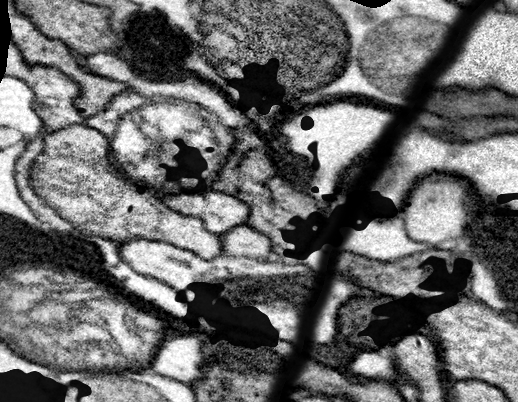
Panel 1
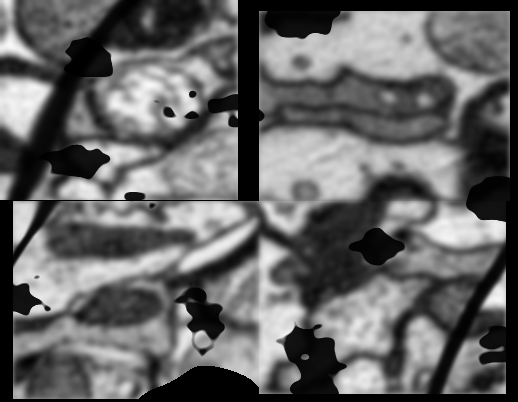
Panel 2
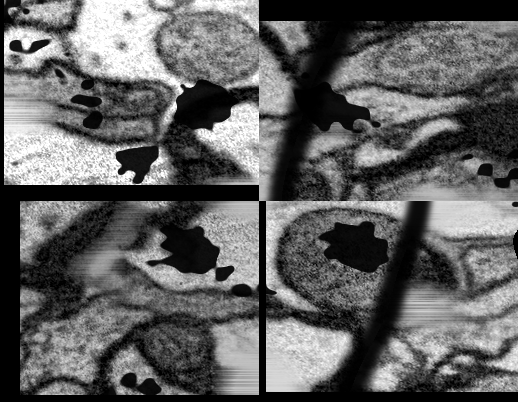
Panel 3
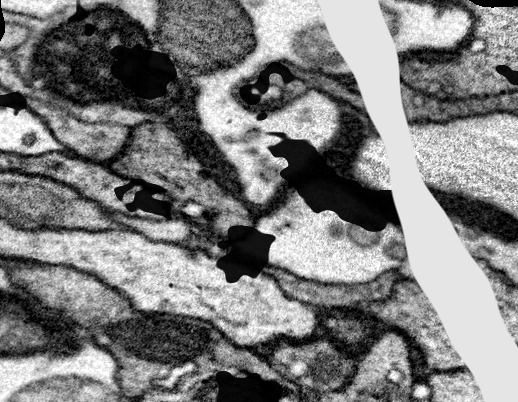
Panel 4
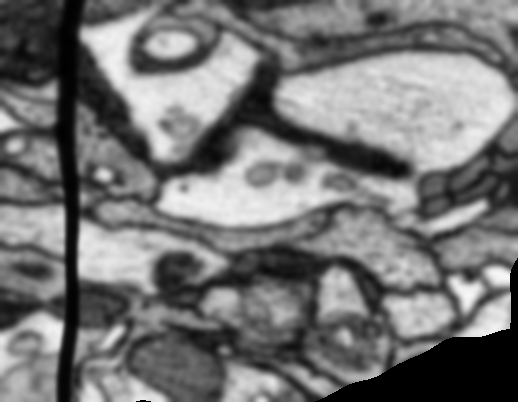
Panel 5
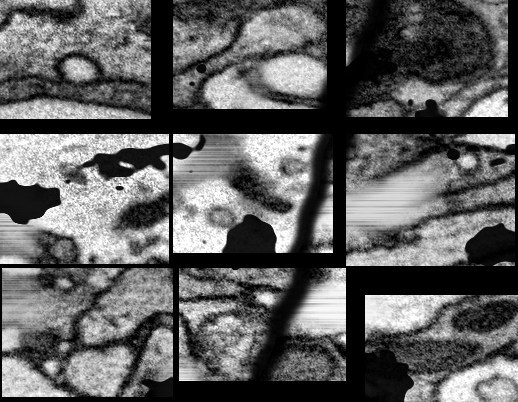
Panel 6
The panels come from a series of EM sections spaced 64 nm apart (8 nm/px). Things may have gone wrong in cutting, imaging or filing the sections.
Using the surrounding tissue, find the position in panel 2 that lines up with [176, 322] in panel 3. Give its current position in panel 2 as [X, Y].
[466, 284]

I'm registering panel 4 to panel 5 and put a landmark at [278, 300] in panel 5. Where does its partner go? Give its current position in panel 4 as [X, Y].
[331, 361]

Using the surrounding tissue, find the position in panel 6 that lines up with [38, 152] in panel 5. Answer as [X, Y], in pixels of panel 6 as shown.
[442, 166]

